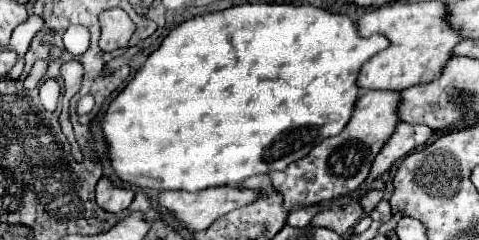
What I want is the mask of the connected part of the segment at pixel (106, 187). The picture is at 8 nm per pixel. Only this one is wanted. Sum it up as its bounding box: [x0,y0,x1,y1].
[96,179,134,213]

